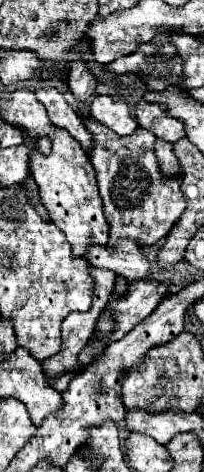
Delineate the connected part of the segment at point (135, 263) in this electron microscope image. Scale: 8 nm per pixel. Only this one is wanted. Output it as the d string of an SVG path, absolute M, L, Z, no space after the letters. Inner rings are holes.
M117 241L117 249L109 249L109 245L89 245L83 257L89 265L109 269L129 281L139 281L149 271L149 263L135 241Z

